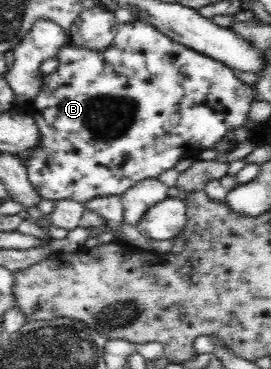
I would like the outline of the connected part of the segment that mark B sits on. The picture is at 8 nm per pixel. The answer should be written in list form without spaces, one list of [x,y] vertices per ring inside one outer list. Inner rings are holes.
[[[133,20],[121,23],[111,46],[105,50],[91,50],[84,46],[77,46],[70,41],[54,56],[57,59],[57,68],[43,76],[41,88],[37,92],[35,100],[31,101],[35,116],[31,116],[37,124],[40,133],[40,144],[30,148],[30,154],[23,157],[24,168],[31,187],[42,198],[49,200],[73,200],[85,204],[95,197],[124,193],[127,189],[136,186],[146,179],[157,178],[162,172],[174,168],[180,158],[195,157],[204,149],[213,149],[232,129],[241,127],[248,122],[249,109],[253,101],[253,89],[251,85],[237,79],[231,67],[224,62],[209,58],[209,55],[201,54],[196,50],[183,46],[170,36],[163,34],[151,23]]]

